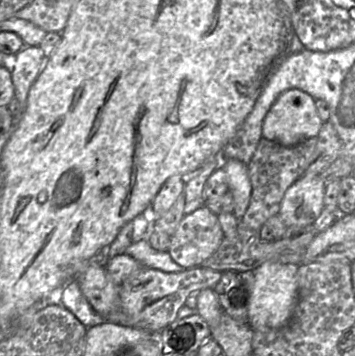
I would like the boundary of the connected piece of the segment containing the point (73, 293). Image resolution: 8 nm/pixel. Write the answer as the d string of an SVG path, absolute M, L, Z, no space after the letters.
M76 280L69 281L57 294L57 302L69 310L87 328L104 322L83 295Z

